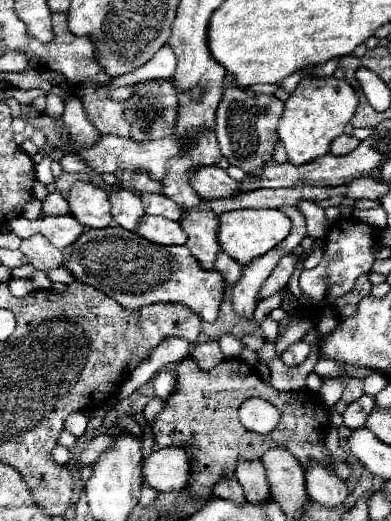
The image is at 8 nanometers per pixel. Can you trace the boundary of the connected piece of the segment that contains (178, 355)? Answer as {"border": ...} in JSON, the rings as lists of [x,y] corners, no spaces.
{"border":[[[166,338],[158,348],[152,350],[152,354],[136,366],[136,370],[130,374],[130,378],[120,386],[118,398],[130,396],[136,388],[146,384],[158,370],[166,368],[168,364],[182,362],[184,358],[190,355],[190,343],[182,338]]]}

